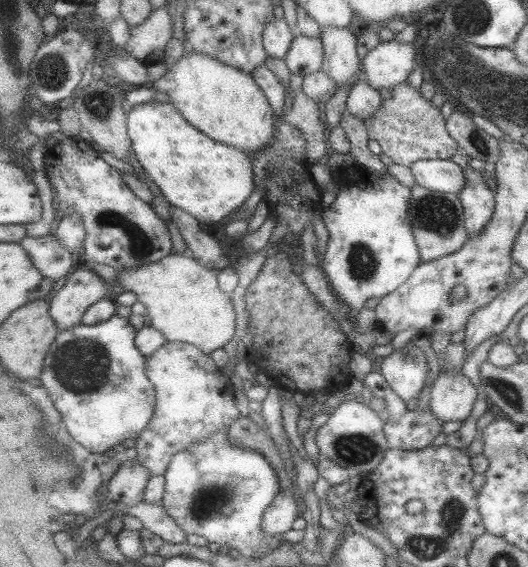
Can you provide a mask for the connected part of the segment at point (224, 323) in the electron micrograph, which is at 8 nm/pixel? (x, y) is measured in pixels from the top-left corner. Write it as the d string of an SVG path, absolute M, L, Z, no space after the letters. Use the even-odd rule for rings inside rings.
M174 251L156 262L118 272L113 286L115 291L136 294L138 302L142 302L146 307L144 316L150 319L150 327L162 332L167 341L193 344L202 352L210 354L217 348L223 348L236 332L236 312L234 303L231 301L231 294L220 290L217 276L216 270L195 259L190 253L182 254Z

